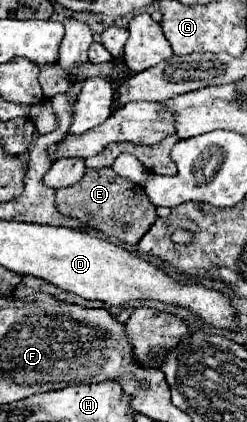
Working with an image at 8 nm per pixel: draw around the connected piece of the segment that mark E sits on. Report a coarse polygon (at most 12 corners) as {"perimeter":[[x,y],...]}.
{"perimeter":[[110,167],[56,193],[60,213],[126,245],[158,217]]}

